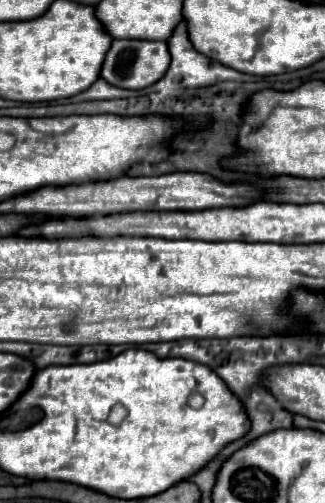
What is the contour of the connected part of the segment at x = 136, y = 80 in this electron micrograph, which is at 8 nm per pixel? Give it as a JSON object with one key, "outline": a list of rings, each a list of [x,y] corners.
{"outline":[[[114,40],[112,48],[106,54],[104,66],[100,76],[118,88],[130,88],[130,90],[142,90],[146,86],[152,86],[158,82],[170,66],[170,54],[166,42],[130,42],[130,40]]]}

